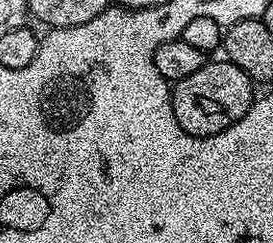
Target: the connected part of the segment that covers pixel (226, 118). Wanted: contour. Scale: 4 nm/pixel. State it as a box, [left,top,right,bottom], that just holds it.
[172,60,254,137]

